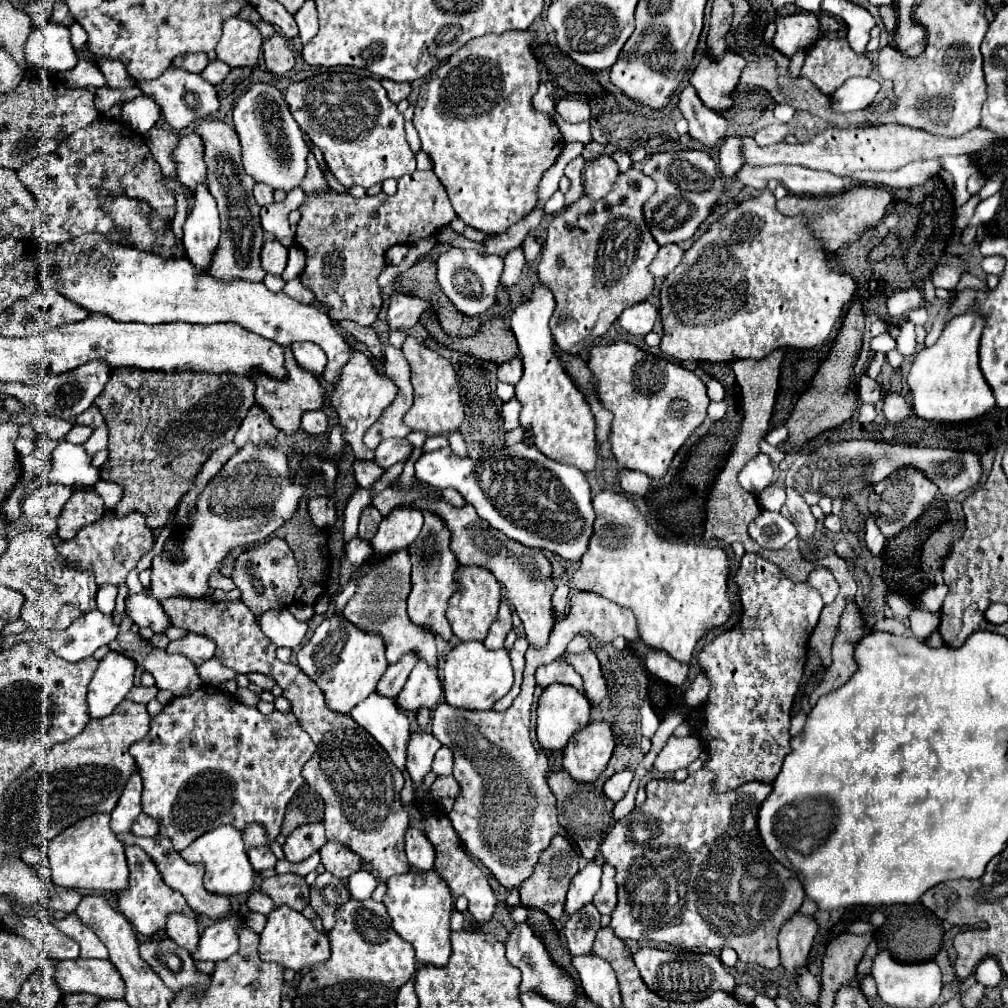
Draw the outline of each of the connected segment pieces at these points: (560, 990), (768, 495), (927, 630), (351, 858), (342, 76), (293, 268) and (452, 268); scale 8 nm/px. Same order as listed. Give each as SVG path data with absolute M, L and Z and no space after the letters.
M521 922L513 928L513 932L509 932L507 936L507 942L505 942L505 948L507 948L507 958L509 962L513 962L521 972L523 972L523 980L521 980L521 992L529 992L529 990L539 990L541 994L545 994L547 998L551 998L553 1002L557 1004L563 1004L563 1006L569 1006L573 1000L575 1000L575 990L573 990L573 984L567 976L561 974L561 970L553 964L553 960L549 958L545 946L541 944L539 938L535 938L535 934L531 932L531 928Z
M769 486L759 494L759 502L765 510L781 510L783 502L785 502L785 488L783 486Z
M914 610L911 614L911 630L915 632L918 639L925 640L931 635L931 632L939 628L939 624L939 613Z
M327 842L321 850L321 864L325 866L327 872L331 872L339 880L347 880L353 872L361 870L359 858L345 846L337 842Z
M333 72L333 74L317 74L301 82L291 82L285 92L285 100L291 106L291 114L297 120L303 134L315 144L333 172L333 176L345 186L363 186L371 188L385 178L399 180L403 174L415 170L415 154L411 152L405 140L403 116L397 112L397 106L387 98L385 88L377 78L349 74L349 72Z
M293 244L293 246L289 248L289 262L287 262L287 268L285 268L285 272L281 274L281 278L283 278L285 282L289 282L289 280L293 280L293 278L299 278L301 272L303 272L303 268L305 268L305 252L303 252L301 246Z
M449 248L445 254L437 258L437 282L445 292L445 296L453 302L457 312L465 316L477 316L495 304L495 290L501 272L503 272L503 258L489 254L483 256L475 250Z

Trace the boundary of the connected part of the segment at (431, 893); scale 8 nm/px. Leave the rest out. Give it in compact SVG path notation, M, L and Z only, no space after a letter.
M407 872L401 876L393 876L387 880L387 892L383 898L383 904L387 906L387 912L393 922L393 930L415 948L415 956L419 964L433 964L433 966L445 966L451 956L451 912L453 912L453 896L445 880L437 876L437 872Z

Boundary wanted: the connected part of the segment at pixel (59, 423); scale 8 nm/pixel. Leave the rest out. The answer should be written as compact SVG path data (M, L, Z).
M35 416L31 420L31 426L39 436L51 438L51 440L63 440L65 434L75 426L71 420L59 420L55 416Z

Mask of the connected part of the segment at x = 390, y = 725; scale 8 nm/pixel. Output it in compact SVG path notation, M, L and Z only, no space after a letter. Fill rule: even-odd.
M373 692L365 702L359 702L349 716L387 750L399 770L405 770L409 718L397 710L395 700Z

